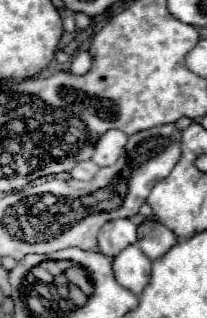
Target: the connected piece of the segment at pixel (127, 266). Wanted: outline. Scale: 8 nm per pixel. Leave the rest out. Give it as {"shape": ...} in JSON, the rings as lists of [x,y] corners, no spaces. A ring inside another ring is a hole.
{"shape":[[[137,245],[125,247],[113,261],[115,279],[125,289],[139,295],[151,277],[151,259],[139,251]]]}

